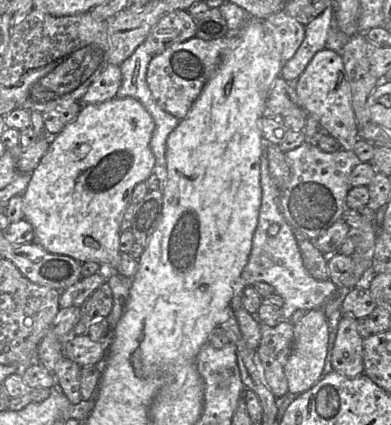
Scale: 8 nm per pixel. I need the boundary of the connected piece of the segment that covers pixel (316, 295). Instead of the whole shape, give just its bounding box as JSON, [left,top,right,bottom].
[230,141,337,320]

